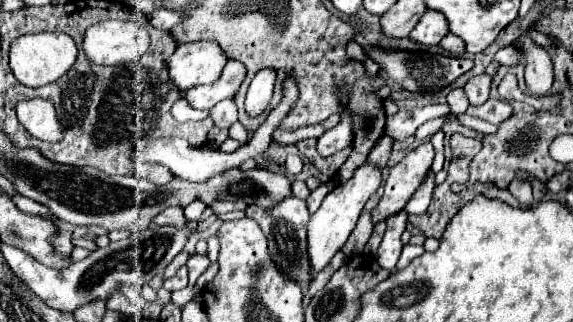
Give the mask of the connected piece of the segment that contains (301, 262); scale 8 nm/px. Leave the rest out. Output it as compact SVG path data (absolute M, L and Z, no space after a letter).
M287 196L287 200L279 202L275 208L259 208L259 206L249 206L247 216L253 218L263 234L269 240L269 252L279 264L279 268L295 278L297 282L309 282L311 280L311 266L309 266L309 256L307 256L307 222L309 222L309 212L305 206L305 200L299 200L295 196Z

